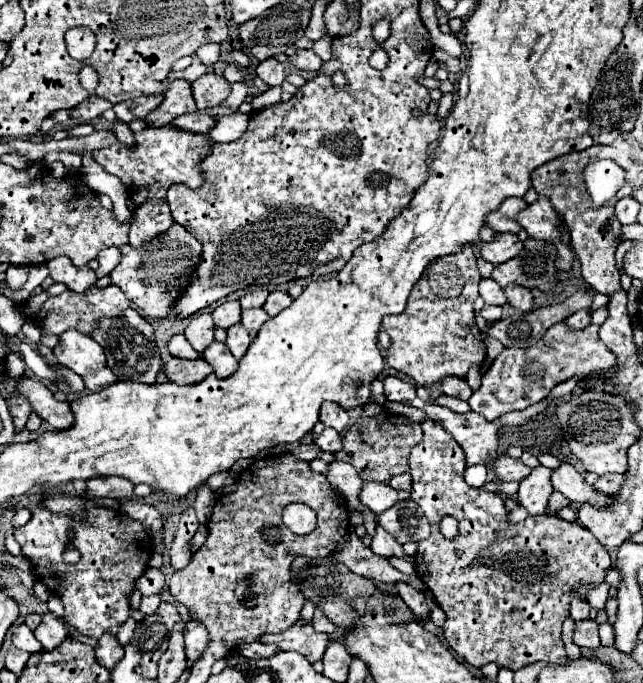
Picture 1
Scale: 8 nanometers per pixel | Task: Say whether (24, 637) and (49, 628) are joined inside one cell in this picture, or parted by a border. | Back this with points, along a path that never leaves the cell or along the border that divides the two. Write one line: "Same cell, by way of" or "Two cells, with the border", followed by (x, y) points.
Two cells, with the border (34, 631), (36, 638), (42, 643), (42, 646), (45, 648), (45, 651)

